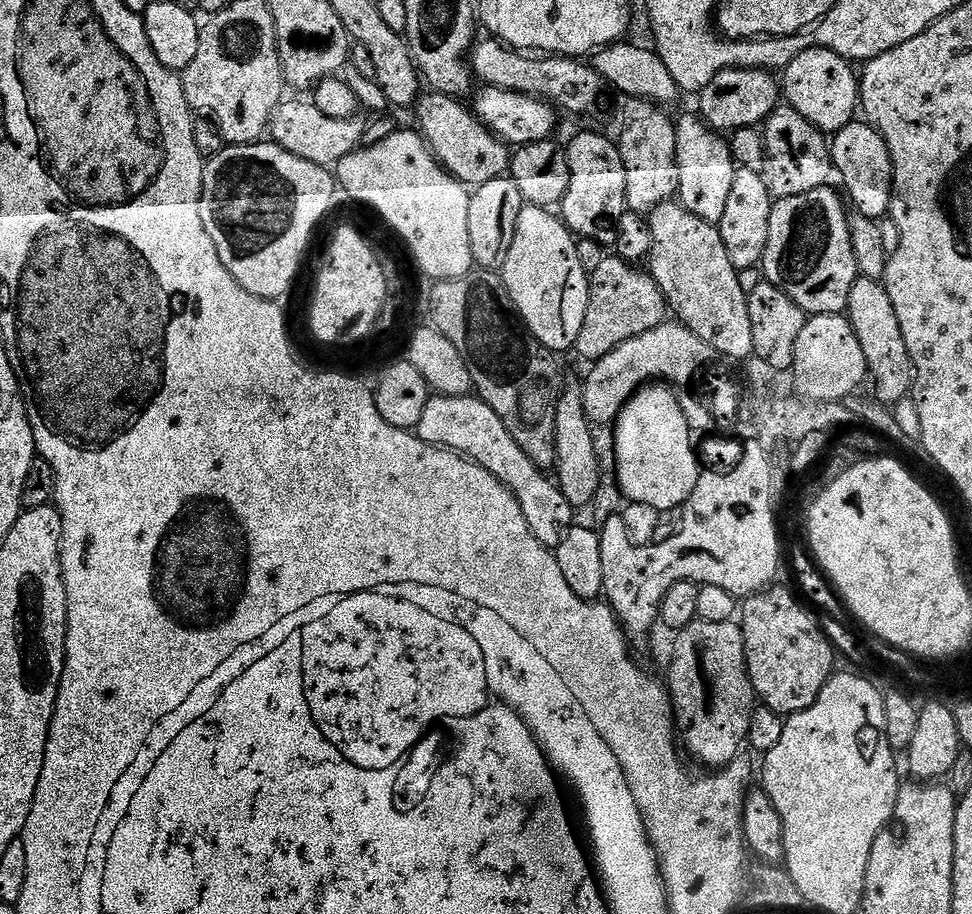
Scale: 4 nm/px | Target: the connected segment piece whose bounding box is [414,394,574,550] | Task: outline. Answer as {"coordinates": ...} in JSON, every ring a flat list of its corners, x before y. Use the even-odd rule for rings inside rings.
{"coordinates":[[429,395,426,410,422,410,422,422,418,422,414,432,427,444,459,452,461,456,467,456,490,470,490,474,494,474,516,495,526,518,526,526,530,526,534,538,538,538,542,546,549,550,556,549,566,530,574,527,574,509,570,502,566,502,566,494,562,494,559,483,545,469,539,468,530,454,518,446,518,442,514,442,514,434,510,434,506,422,502,422,502,418,498,418,498,414,494,414,494,410,490,410,487,402,479,396]]}

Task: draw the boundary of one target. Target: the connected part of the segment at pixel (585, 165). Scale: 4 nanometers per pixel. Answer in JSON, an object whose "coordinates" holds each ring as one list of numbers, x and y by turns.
{"coordinates":[[580,132,572,141,567,141,568,161,570,162,570,186,564,195,564,201,558,205,559,215,564,225,577,237,593,240,605,246,615,245,618,238,616,223,628,208,626,198,626,166,622,162,622,154,617,141,600,132]]}

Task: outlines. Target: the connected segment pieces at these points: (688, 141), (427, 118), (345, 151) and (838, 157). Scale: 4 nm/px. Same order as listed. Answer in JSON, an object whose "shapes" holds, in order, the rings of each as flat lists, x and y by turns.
{"shapes":[[[699,115,679,117,676,120,676,161,679,203,686,210,698,214,698,218,719,225,722,213,726,211,726,202,730,202,730,194,734,190,738,167,731,143]],[[429,91,416,101,415,112,415,127,428,143,433,156,461,184,479,186,494,182,494,178,505,175,511,169,512,152,509,145,495,136,476,117,475,111,469,105,467,108,457,97]],[[285,99,276,107,270,125,270,140,290,154,298,154,298,158,306,158,306,162,314,162,325,166,335,166,342,158,361,147,360,139,364,133,365,121,359,115,350,118,329,118,322,114,311,102,303,104,300,100]],[[853,122,834,133,830,140,832,150,832,167,838,173,838,180,844,183,843,191,850,201,851,207,859,215,880,222,892,210,892,159,890,150,871,124]]]}

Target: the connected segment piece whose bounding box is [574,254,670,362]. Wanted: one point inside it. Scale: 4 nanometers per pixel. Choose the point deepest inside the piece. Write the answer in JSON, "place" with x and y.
{"place":[623,303]}

